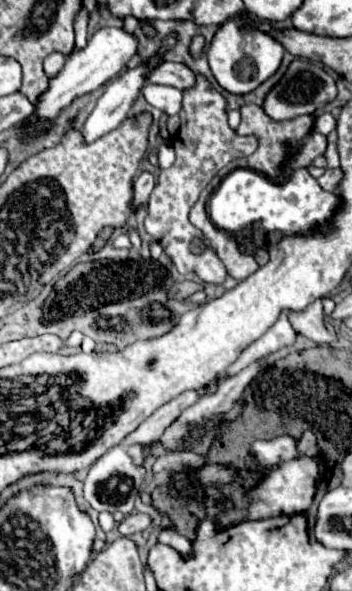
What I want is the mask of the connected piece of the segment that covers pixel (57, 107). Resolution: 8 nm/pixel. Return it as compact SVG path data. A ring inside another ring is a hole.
M101 28L99 32L93 34L93 38L87 42L85 48L81 50L73 50L67 60L65 66L61 68L61 72L53 78L49 78L49 86L43 94L37 96L35 102L35 120L29 122L21 122L21 130L19 130L19 138L21 140L31 140L35 134L45 134L47 130L53 128L53 118L59 116L61 110L65 110L67 106L73 104L75 98L95 92L101 86L105 86L105 82L109 82L111 78L115 78L121 68L127 66L127 62L131 60L131 56L137 52L137 38L127 34L123 28Z

